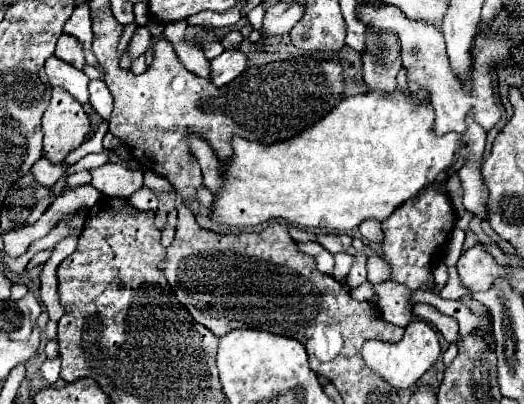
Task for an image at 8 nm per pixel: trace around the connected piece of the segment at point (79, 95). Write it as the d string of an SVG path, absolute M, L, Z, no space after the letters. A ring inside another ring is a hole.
M54 55L46 59L44 67L46 67L46 75L52 87L56 85L64 87L80 103L88 101L88 77L82 71L64 63L62 59L56 59Z

